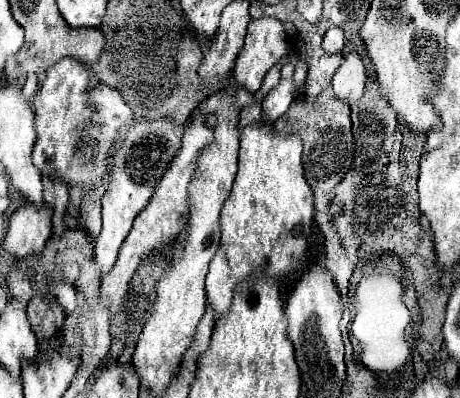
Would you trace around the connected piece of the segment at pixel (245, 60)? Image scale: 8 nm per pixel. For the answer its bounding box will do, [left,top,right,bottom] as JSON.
[233,18,287,94]

